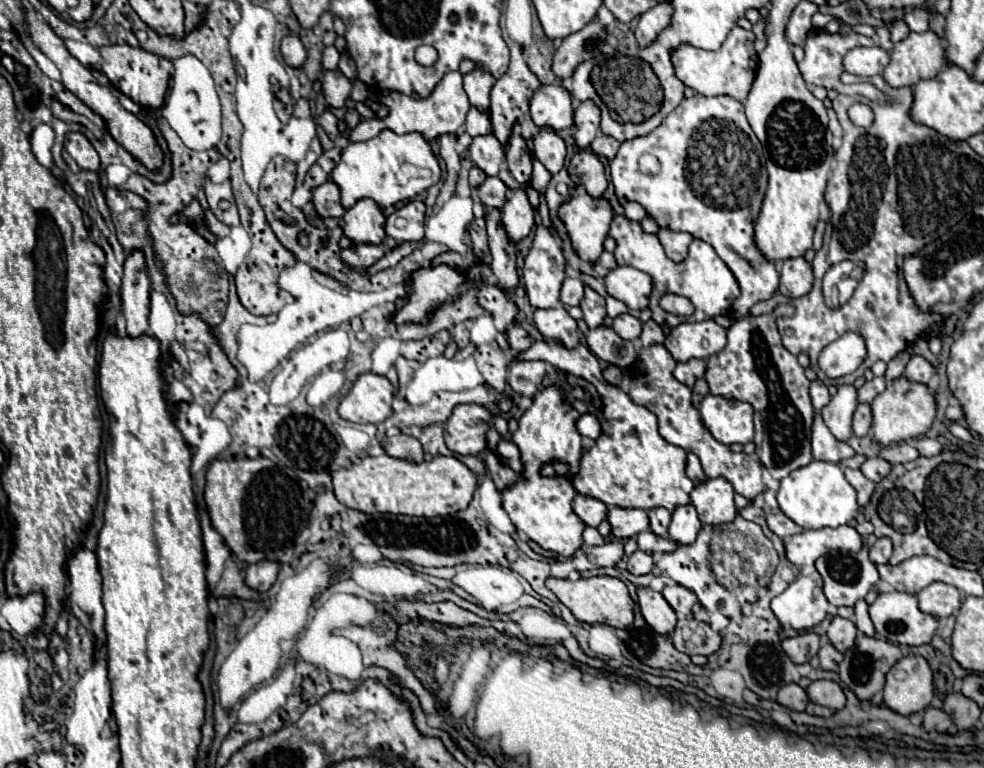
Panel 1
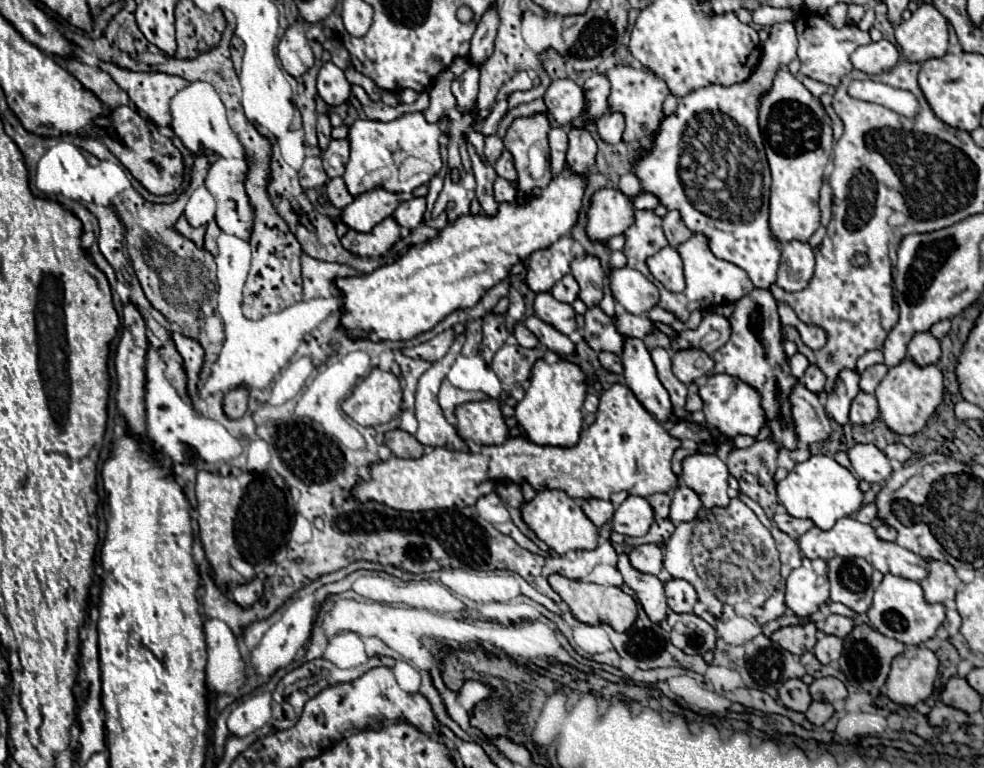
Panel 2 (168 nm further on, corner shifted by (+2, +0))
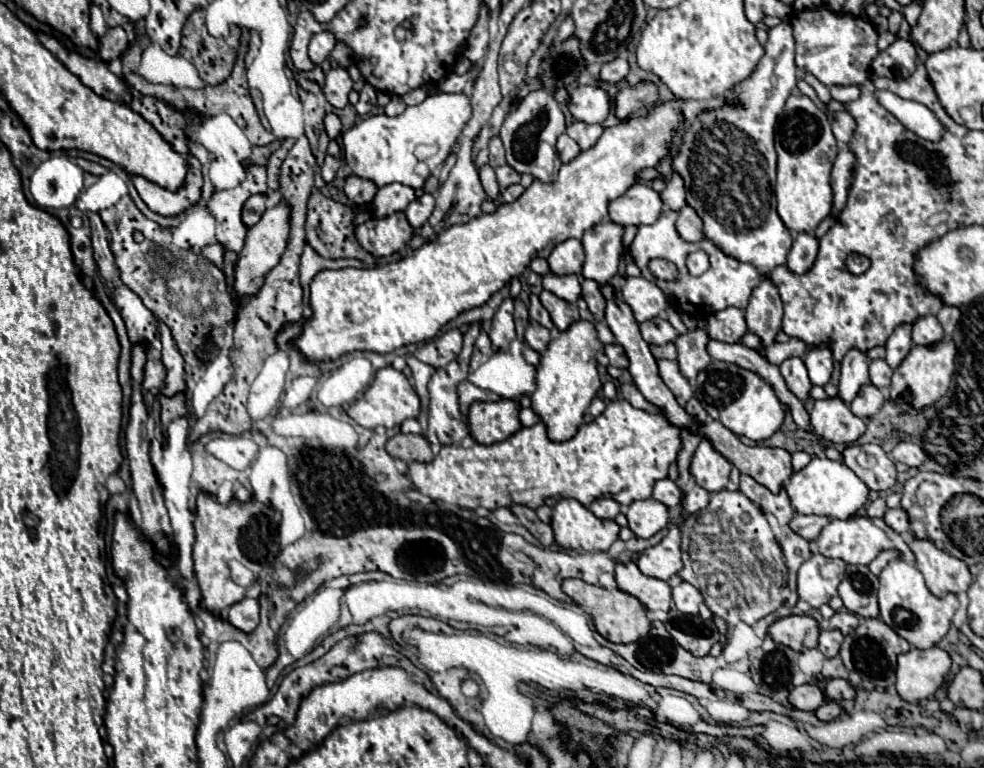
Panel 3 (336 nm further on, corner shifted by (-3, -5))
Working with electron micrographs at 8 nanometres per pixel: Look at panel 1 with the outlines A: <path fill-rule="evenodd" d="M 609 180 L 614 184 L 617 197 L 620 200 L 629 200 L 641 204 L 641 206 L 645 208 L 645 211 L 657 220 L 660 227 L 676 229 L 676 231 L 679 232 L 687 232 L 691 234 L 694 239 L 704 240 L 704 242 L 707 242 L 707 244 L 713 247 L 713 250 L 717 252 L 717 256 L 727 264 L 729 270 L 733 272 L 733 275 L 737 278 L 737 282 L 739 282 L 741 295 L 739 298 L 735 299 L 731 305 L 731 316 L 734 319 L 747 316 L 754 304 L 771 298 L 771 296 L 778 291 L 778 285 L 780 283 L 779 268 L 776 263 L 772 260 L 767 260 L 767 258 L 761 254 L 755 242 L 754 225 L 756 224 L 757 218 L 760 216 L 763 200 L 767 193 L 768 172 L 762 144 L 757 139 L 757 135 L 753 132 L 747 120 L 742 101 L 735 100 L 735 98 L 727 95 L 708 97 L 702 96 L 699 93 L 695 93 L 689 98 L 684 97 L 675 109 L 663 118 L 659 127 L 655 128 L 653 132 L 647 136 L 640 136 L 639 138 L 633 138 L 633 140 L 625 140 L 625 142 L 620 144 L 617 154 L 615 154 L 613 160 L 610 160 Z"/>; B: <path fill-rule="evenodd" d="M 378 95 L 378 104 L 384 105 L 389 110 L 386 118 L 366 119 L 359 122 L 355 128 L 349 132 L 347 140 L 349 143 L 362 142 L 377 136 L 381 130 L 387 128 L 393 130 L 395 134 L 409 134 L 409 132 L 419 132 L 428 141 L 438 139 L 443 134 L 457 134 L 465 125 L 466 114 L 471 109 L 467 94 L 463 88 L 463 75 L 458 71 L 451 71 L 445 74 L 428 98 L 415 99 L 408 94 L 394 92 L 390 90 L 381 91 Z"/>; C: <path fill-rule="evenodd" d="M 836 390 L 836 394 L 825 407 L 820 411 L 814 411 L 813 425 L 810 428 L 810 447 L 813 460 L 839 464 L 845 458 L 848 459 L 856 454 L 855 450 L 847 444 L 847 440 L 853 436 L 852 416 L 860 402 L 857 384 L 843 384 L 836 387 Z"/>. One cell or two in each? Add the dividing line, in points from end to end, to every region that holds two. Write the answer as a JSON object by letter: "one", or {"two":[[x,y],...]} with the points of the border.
{"A":"one","B":"one","C":{"two":[[820,411],[820,416],[826,427],[838,439],[846,441]]}}

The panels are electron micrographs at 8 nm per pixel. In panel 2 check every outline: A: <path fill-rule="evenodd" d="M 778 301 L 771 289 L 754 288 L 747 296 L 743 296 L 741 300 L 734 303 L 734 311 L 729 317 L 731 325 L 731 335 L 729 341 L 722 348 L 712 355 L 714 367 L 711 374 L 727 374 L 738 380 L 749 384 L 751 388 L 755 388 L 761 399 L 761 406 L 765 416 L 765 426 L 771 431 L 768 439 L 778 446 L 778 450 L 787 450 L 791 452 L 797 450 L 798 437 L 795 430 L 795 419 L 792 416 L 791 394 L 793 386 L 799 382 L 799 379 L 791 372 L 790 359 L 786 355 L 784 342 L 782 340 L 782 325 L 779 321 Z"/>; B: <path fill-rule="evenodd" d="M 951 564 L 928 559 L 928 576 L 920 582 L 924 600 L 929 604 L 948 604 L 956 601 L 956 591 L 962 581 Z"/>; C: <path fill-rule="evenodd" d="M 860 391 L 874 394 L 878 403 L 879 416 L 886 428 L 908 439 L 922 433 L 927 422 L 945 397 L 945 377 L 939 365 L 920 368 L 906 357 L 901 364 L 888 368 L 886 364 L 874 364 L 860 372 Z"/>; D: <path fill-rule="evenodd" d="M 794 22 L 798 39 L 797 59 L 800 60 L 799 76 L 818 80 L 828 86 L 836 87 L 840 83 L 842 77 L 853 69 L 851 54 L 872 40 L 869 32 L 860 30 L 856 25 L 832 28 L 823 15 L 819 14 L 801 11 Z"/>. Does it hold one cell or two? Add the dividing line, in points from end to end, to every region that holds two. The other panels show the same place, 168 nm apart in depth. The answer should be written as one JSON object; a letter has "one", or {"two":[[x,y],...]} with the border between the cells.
{"A":"one","B":"one","C":{"two":[[889,368],[876,386],[874,393]]},"D":"one"}

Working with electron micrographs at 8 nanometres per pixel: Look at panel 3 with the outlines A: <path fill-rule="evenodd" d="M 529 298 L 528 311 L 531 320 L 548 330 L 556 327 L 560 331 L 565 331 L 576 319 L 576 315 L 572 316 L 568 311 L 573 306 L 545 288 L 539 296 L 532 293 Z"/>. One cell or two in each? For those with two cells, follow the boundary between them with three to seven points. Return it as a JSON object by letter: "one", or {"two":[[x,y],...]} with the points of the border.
{"A":{"two":[[539,296],[539,301],[547,310],[550,321],[555,326]]}}

